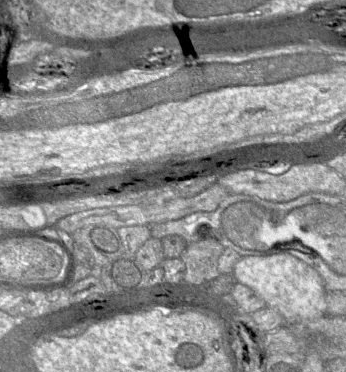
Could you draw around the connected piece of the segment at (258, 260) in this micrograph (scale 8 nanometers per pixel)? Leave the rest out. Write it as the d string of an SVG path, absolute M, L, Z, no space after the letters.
M289 251L241 256L234 266L232 275L236 282L246 285L263 298L267 307L277 310L284 317L285 324L311 321L326 315L326 290L321 276L312 266Z

